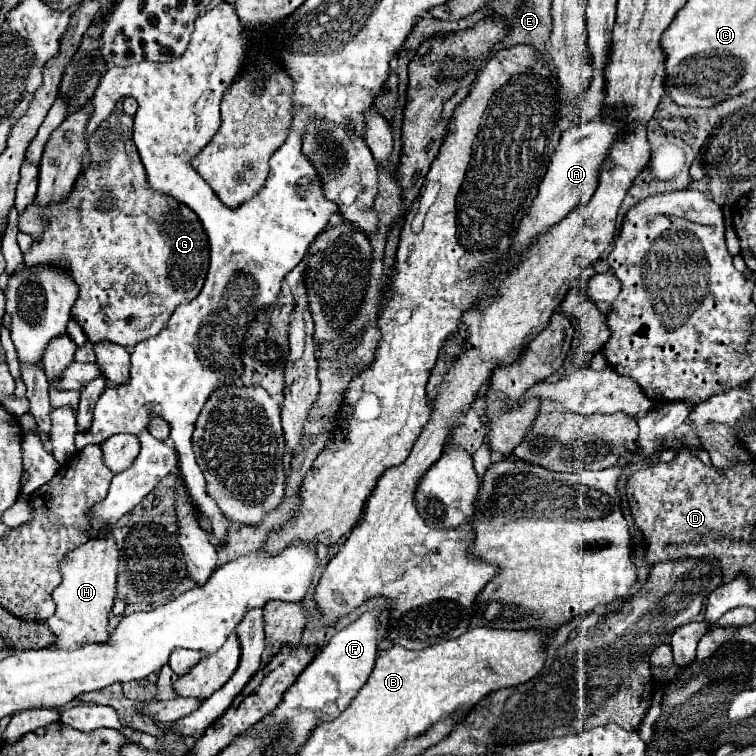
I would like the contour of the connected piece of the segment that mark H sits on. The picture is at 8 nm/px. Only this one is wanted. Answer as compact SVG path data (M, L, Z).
M103 535L103 539L89 539L85 545L71 551L67 563L63 563L63 581L53 591L57 611L47 619L47 627L55 637L51 647L63 649L65 645L107 643L111 639L107 625L115 601L117 557L117 545L111 535Z

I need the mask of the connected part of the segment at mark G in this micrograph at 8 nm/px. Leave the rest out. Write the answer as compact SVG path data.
M111 113L91 135L89 151L91 167L79 175L75 191L71 191L71 199L65 199L59 207L51 207L51 211L47 211L49 225L45 227L43 217L35 211L35 203L31 203L31 207L19 215L19 229L37 239L35 247L25 255L27 267L57 267L73 277L79 287L79 297L71 309L71 317L81 325L87 339L95 343L95 355L97 363L103 367L103 375L109 381L123 385L129 381L127 349L147 337L159 335L159 331L167 327L173 311L199 295L209 267L209 247L197 215L183 207L183 203L179 205L175 199L167 199L165 195L151 191L143 181L143 163L133 143L131 115Z

